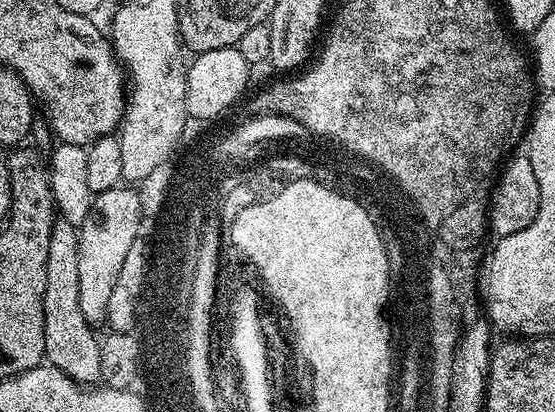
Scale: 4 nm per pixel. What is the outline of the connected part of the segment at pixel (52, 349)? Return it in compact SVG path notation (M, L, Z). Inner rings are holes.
M54 220L51 227L51 243L47 247L47 287L43 287L43 335L45 336L44 360L73 381L92 386L101 381L101 341L93 334L91 322L79 311L79 239L78 226L66 221Z

